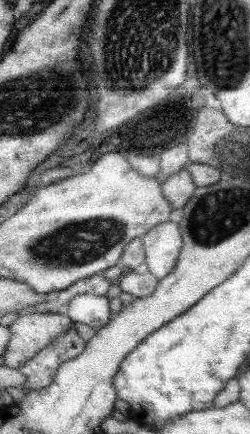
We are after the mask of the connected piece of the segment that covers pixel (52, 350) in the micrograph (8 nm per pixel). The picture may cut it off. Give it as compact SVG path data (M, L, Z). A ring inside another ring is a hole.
M72 325L72 328L68 329L67 333L64 333L63 335L57 337L55 341L52 341L45 349L42 349L39 353L37 353L37 355L31 357L29 361L26 361L25 365L22 365L20 367L21 373L24 373L25 377L27 377L27 383L26 385L24 385L24 387L19 388L23 388L24 390L40 390L41 388L51 385L51 383L53 383L53 378L58 372L59 366L62 363L65 363L66 361L77 357L77 355L79 355L84 350L84 346L84 339L82 337L79 337L79 334L76 332L76 329Z

